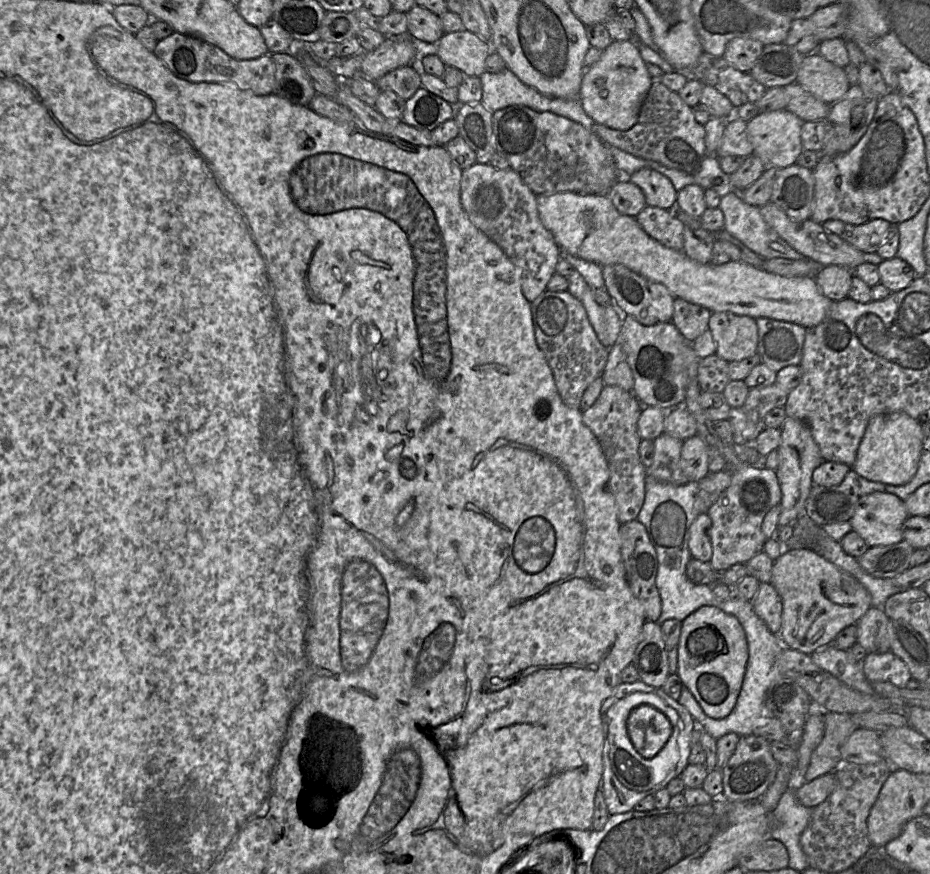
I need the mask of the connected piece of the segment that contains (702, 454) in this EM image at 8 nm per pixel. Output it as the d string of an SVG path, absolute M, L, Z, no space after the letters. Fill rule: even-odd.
M699 434L683 442L681 469L688 482L699 482L710 473L708 469L708 450L708 444Z

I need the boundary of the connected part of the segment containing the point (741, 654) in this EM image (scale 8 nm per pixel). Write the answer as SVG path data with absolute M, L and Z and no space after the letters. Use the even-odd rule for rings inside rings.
M702 606L682 621L677 674L707 716L722 719L732 712L741 690L748 657L746 635L735 616L715 606Z

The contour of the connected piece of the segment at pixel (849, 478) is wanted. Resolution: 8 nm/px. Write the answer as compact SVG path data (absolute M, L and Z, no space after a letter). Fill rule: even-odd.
M851 469L839 485L813 485L805 502L805 514L819 526L847 522L862 497L886 491L885 487L885 484L868 480Z

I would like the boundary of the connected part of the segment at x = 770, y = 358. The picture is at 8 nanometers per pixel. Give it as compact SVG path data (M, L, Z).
M756 318L758 328L757 355L775 372L790 365L800 365L807 329L803 326Z

